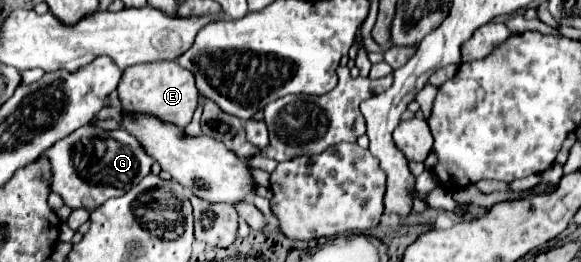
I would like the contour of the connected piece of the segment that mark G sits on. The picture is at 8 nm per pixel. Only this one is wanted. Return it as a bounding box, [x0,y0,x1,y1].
[44,126,154,212]

